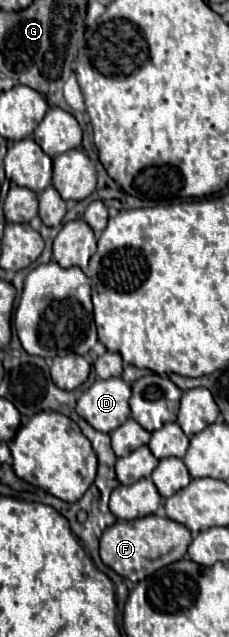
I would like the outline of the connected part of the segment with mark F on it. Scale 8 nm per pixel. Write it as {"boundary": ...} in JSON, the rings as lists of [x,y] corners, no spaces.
{"boundary":[[[146,515],[134,521],[116,521],[112,527],[106,527],[104,535],[100,537],[100,557],[118,575],[130,579],[132,583],[138,583],[160,567],[184,559],[190,543],[192,535],[182,523],[176,523],[168,517]]]}

